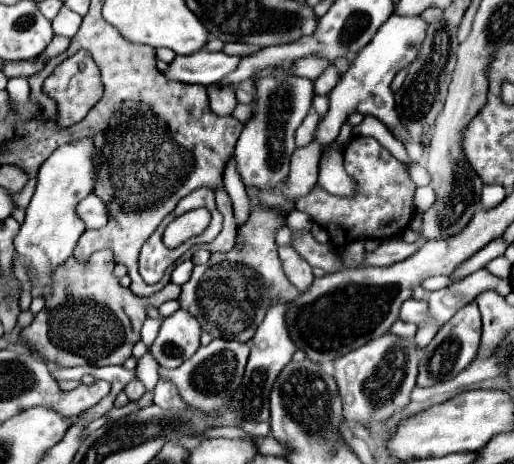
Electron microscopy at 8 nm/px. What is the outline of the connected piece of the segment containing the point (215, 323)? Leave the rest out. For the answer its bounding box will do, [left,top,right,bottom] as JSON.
[180,203,298,341]

